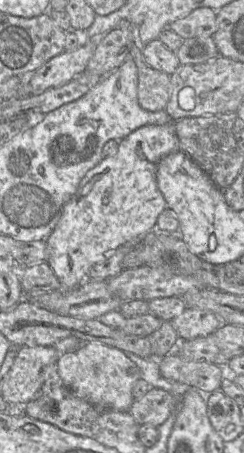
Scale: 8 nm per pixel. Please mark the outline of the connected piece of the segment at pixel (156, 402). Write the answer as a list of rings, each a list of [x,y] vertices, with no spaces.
[[[152,388],[140,399],[135,399],[129,413],[139,424],[159,427],[171,415],[175,415],[178,399],[171,393]]]

